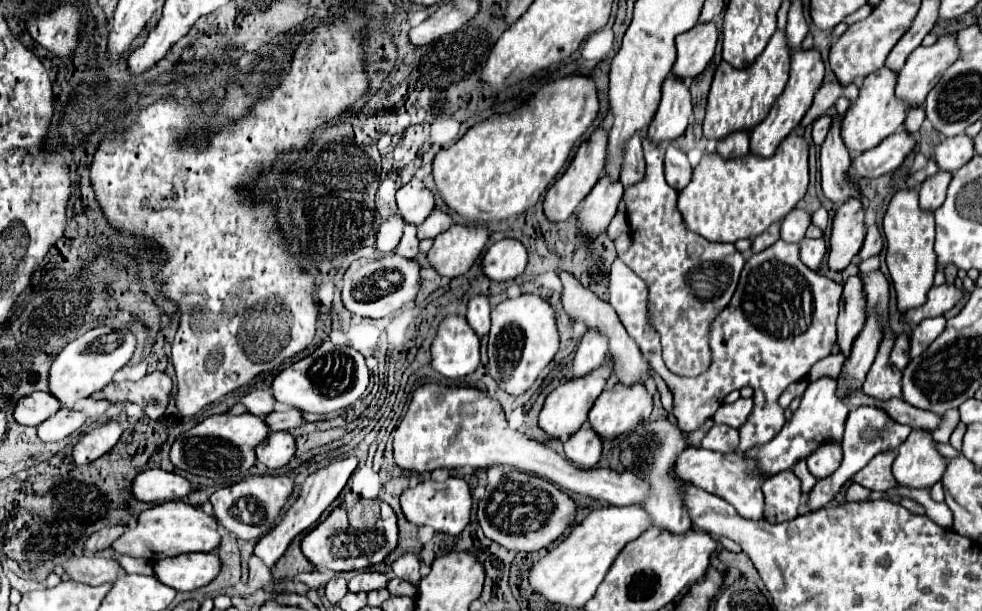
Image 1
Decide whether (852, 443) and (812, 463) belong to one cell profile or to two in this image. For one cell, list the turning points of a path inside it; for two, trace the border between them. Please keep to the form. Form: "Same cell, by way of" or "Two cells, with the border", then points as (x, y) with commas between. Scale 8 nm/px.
Two cells, with the border (818, 481), (831, 476), (841, 465), (843, 453), (842, 447), (839, 445)

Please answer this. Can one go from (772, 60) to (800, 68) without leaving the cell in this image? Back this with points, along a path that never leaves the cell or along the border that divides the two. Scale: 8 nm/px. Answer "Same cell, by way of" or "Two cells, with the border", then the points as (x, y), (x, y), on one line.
Two cells, with the border (749, 133), (755, 126), (763, 122), (774, 106), (775, 100), (783, 93), (788, 82), (792, 53)

